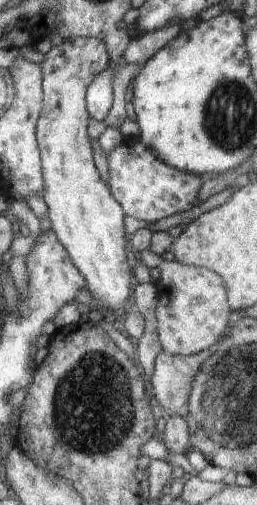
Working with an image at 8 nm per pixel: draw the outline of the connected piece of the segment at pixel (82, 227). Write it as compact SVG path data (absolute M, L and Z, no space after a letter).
M74 37L64 39L58 46L52 46L39 64L42 71L43 105L36 124L36 142L41 158L42 182L44 182L42 198L48 209L51 230L54 230L58 242L66 248L68 258L86 280L86 289L92 295L93 303L98 304L99 309L104 312L106 322L114 320L116 324L117 319L131 303L132 287L135 283L126 257L128 245L124 228L126 215L123 208L114 200L108 184L96 170L87 132L90 116L86 104L88 86L94 82L96 76L100 76L108 68L109 61L107 46L98 38Z

